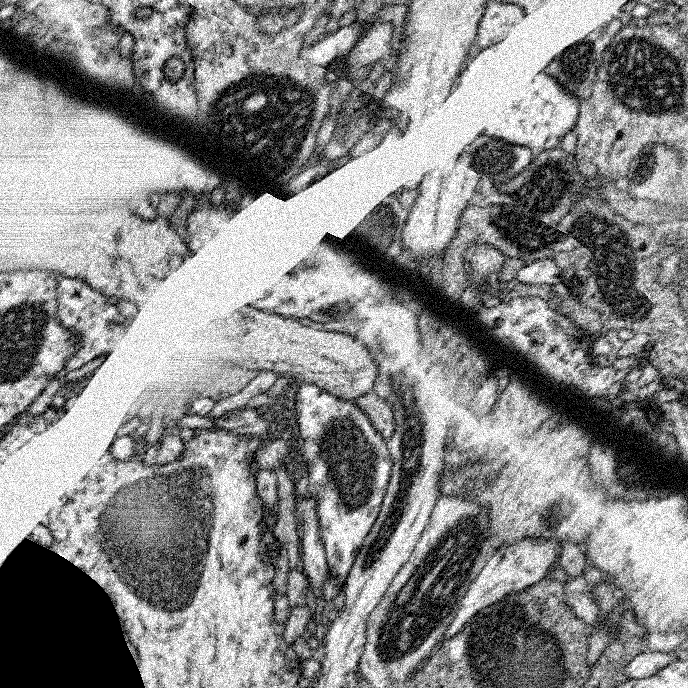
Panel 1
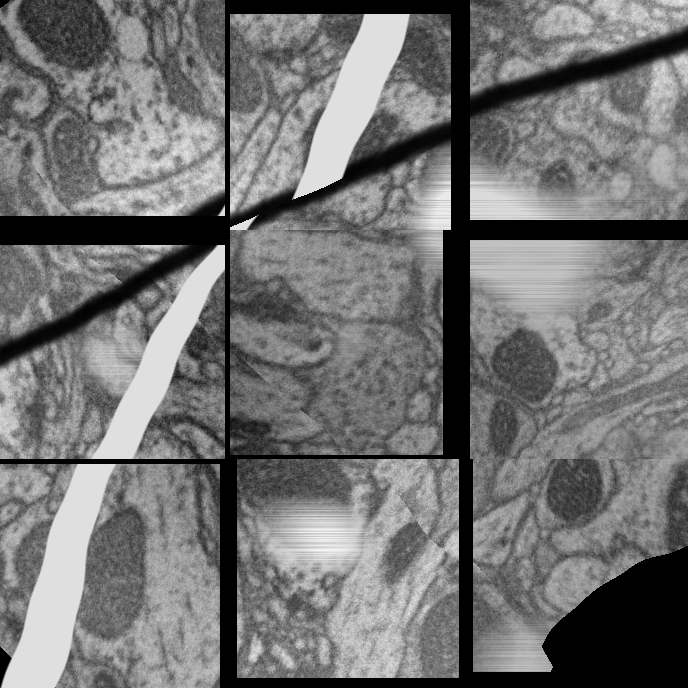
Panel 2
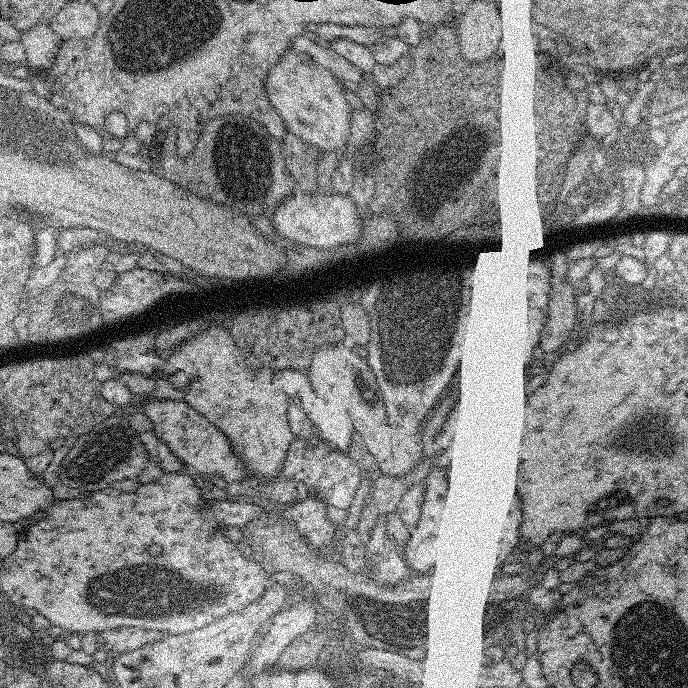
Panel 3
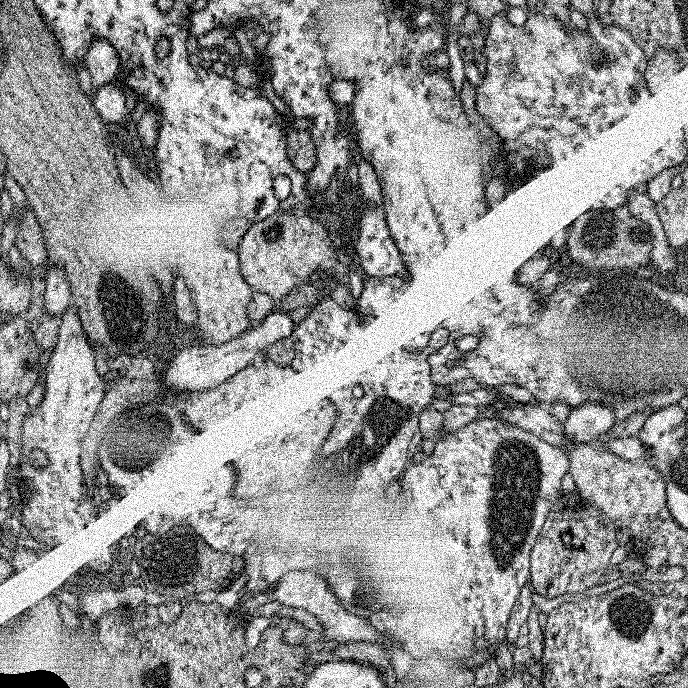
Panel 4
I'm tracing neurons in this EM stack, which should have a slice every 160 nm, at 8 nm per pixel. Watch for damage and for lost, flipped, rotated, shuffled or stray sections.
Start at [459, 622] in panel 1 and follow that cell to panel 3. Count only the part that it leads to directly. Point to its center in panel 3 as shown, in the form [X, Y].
[308, 221]

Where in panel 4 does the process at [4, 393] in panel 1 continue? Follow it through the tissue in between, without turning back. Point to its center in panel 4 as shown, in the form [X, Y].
[570, 98]

